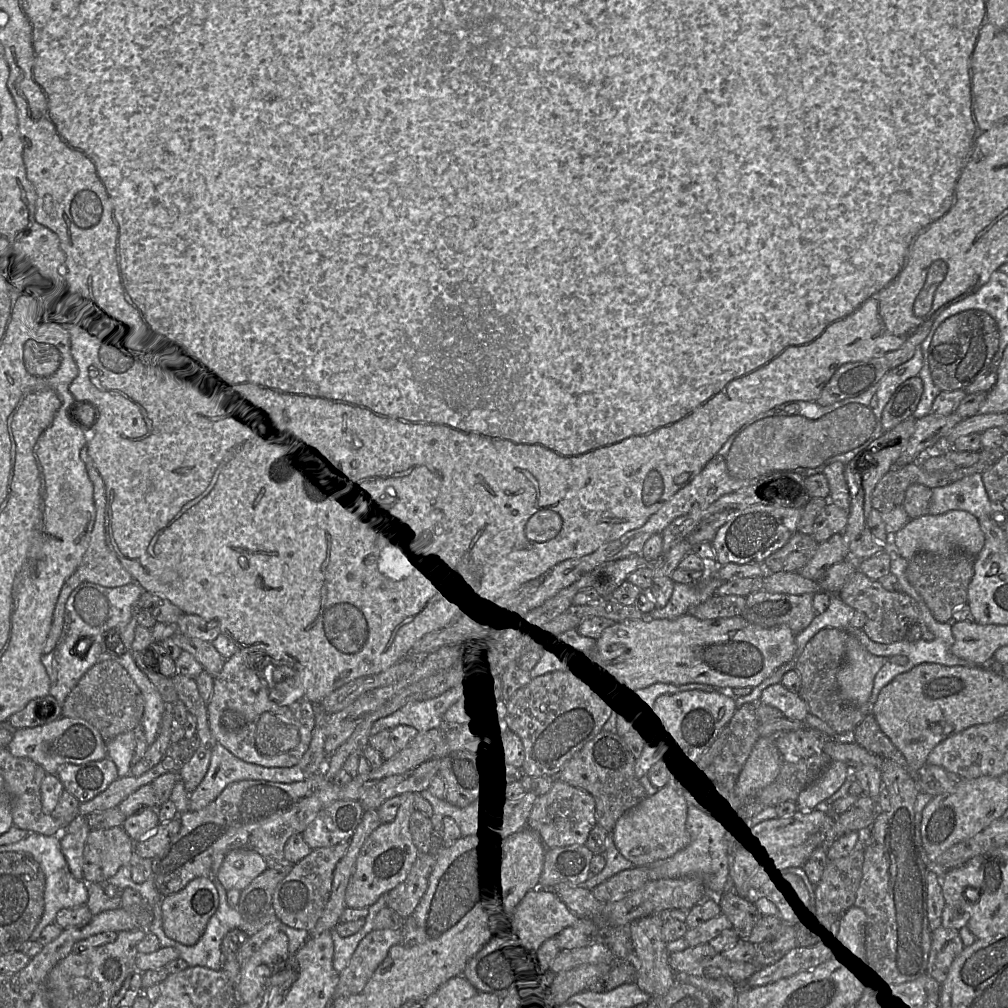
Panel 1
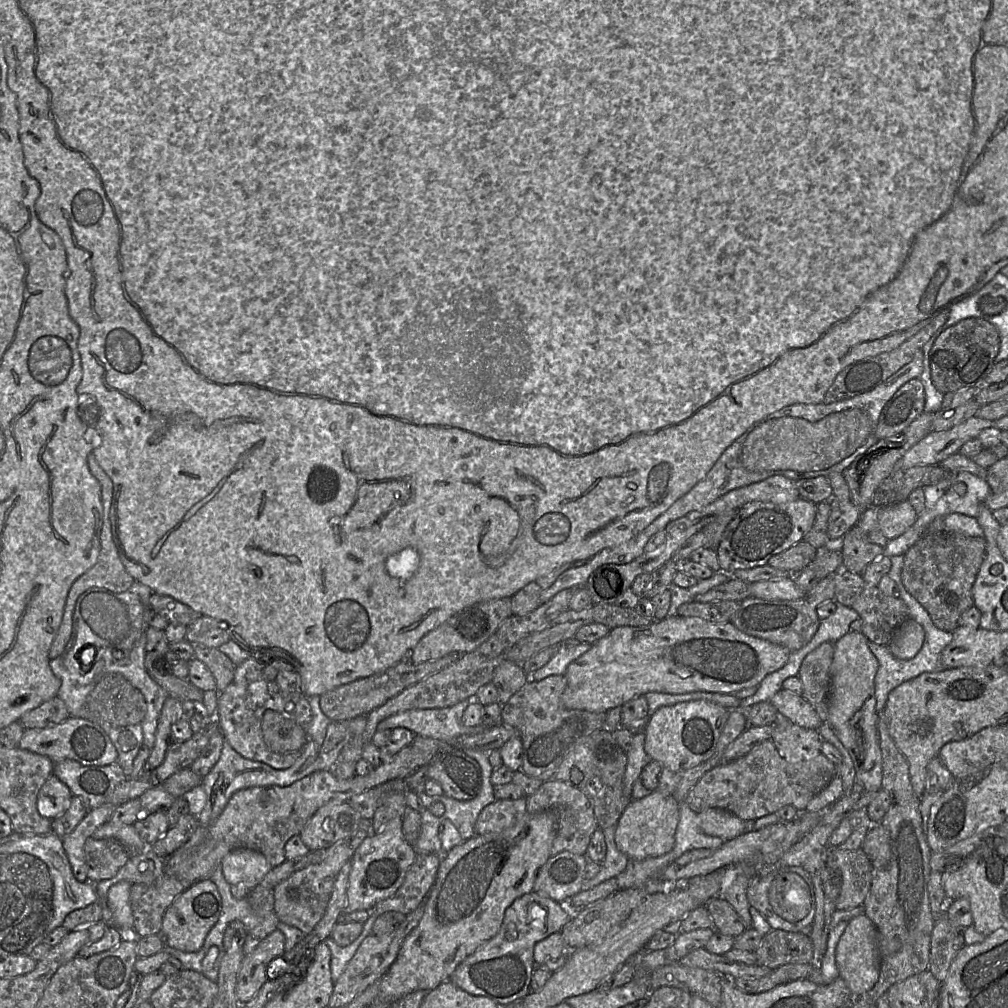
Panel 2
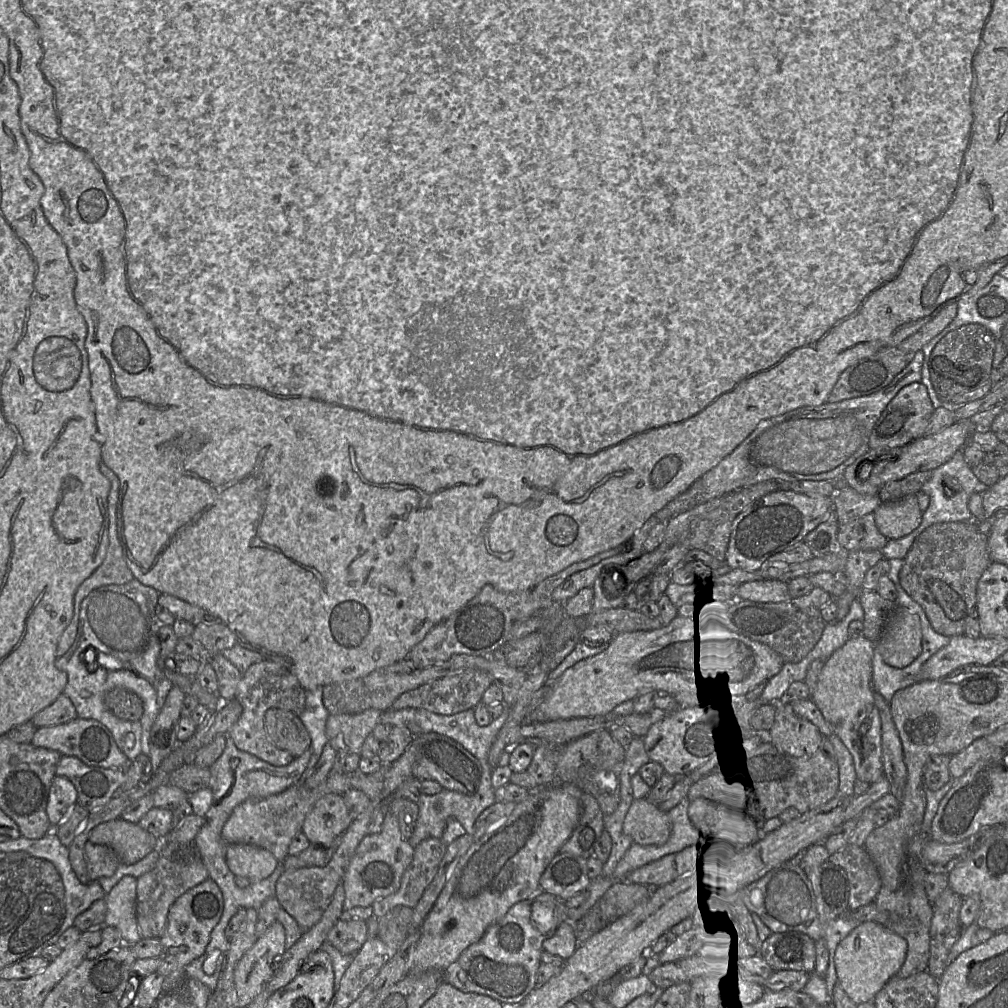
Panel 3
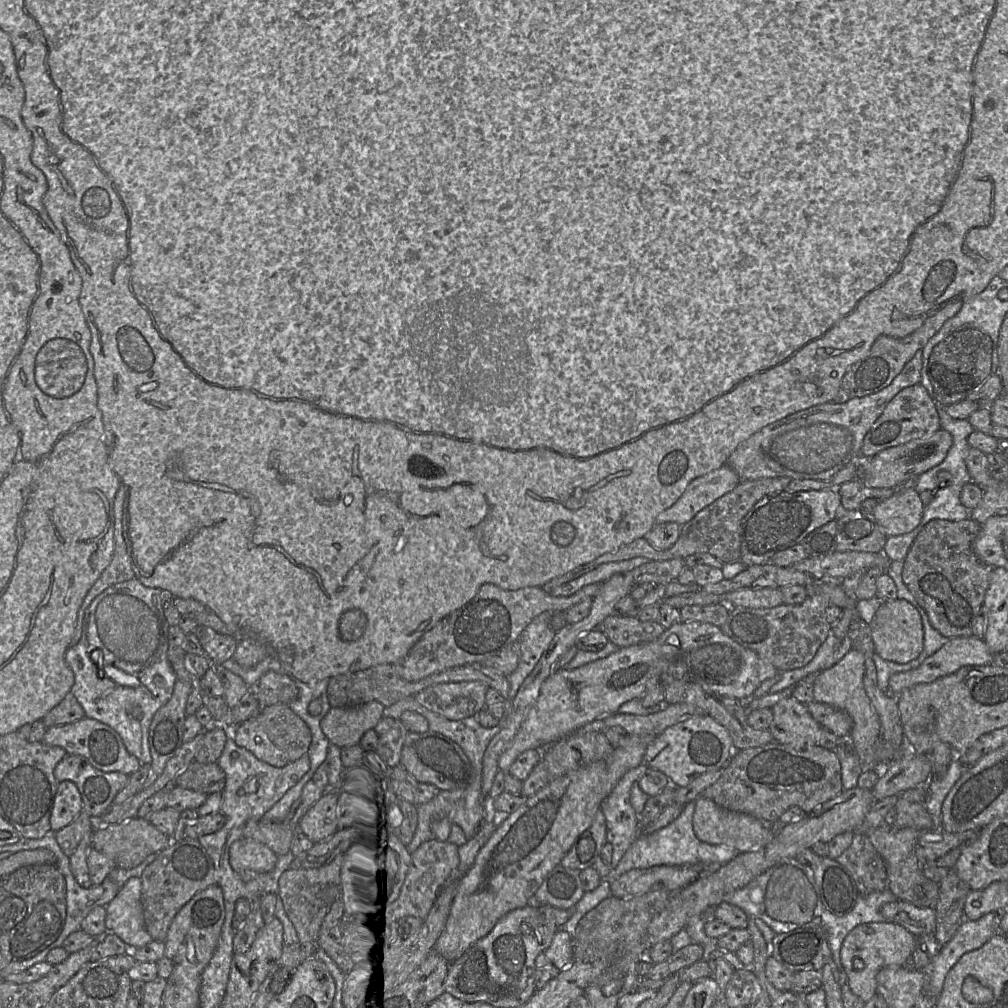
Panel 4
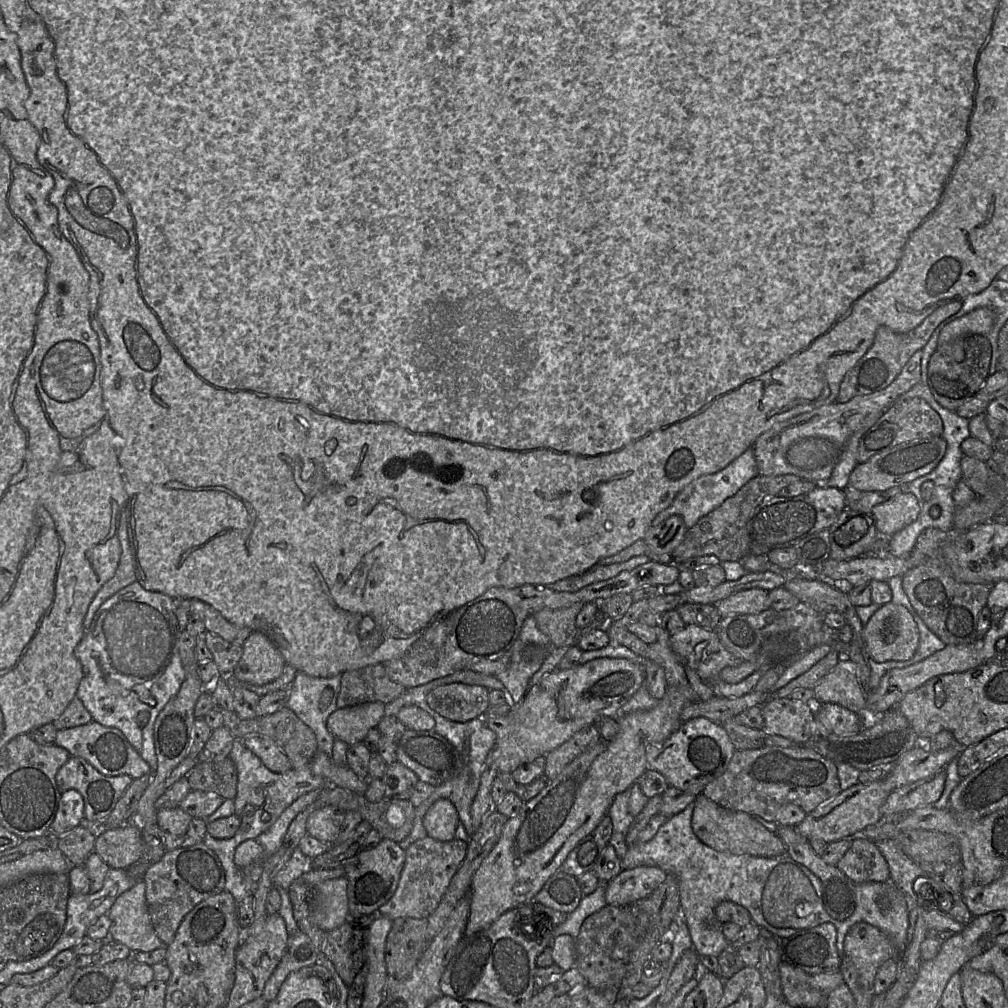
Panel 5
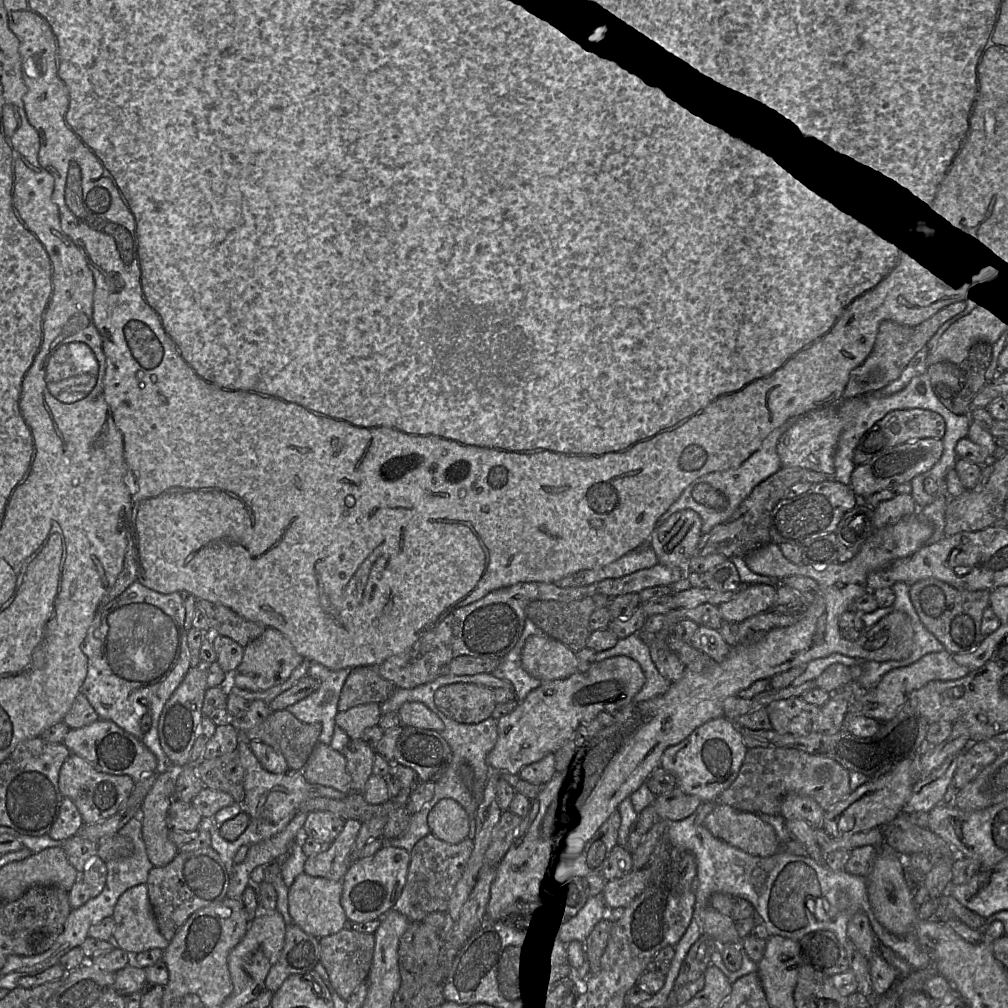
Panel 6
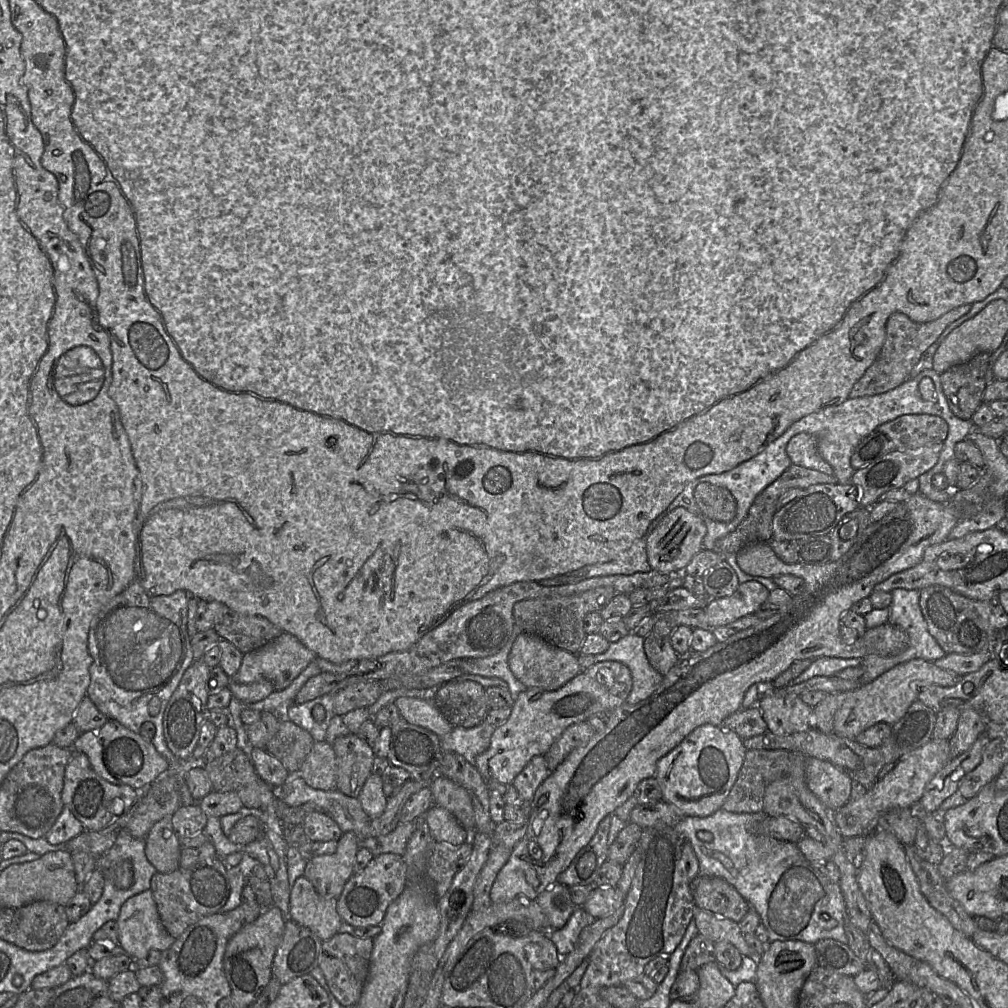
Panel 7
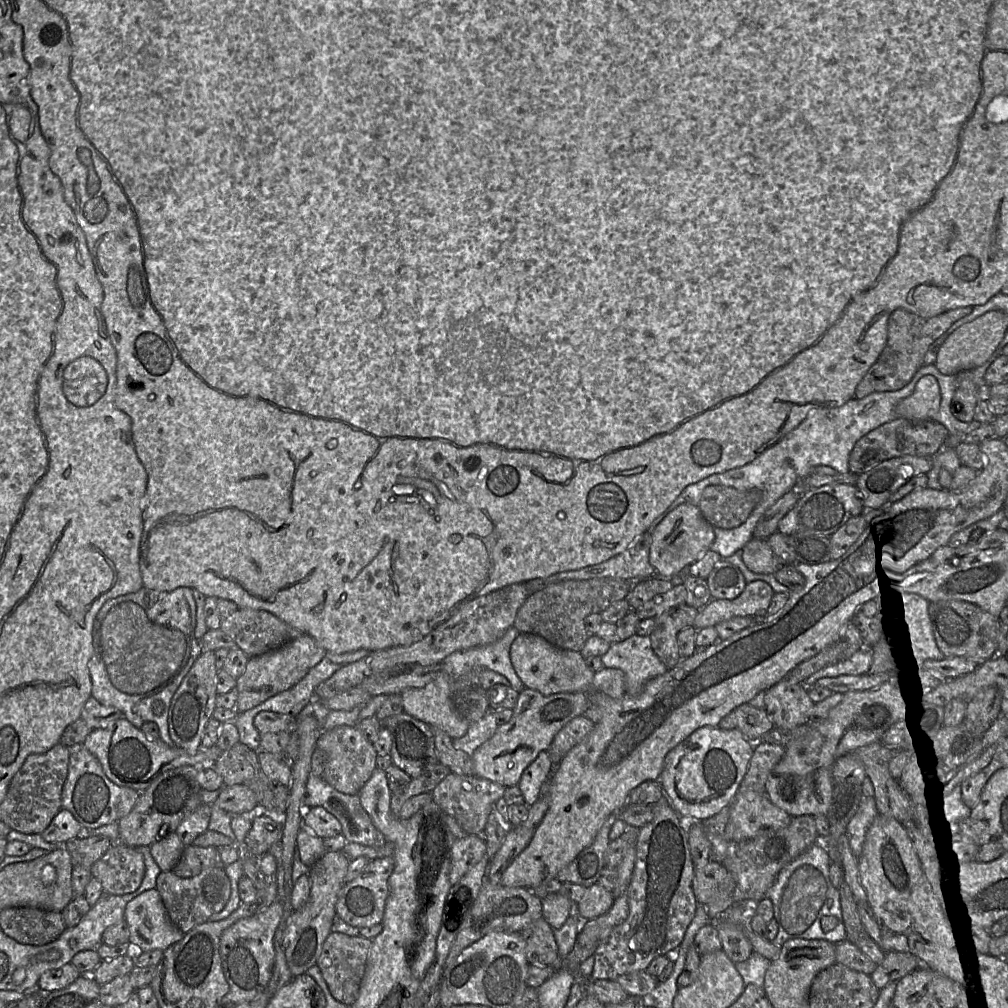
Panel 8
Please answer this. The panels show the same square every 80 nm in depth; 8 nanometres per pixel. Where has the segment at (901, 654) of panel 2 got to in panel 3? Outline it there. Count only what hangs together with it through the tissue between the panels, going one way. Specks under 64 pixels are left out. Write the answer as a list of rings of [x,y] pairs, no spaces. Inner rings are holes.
[[[897,606],[888,619],[876,648],[884,662],[890,666],[903,668],[911,664],[922,652],[920,617]]]

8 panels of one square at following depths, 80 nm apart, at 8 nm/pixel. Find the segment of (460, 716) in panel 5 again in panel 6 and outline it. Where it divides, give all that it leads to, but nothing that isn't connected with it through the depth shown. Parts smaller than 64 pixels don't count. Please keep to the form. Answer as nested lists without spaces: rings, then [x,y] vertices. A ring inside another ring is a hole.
[[[459,682],[440,687],[434,694],[434,703],[447,718],[463,724],[488,719],[496,706],[492,689]]]

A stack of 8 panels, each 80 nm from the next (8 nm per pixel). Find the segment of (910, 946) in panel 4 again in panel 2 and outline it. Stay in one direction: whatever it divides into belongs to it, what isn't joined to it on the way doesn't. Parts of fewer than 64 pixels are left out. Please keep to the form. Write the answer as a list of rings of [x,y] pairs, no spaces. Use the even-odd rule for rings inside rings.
[[[864,914],[852,918],[835,947],[835,962],[852,997],[859,997],[871,990],[880,974],[880,956],[877,947],[877,931],[873,922]]]

